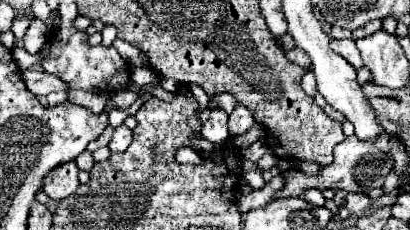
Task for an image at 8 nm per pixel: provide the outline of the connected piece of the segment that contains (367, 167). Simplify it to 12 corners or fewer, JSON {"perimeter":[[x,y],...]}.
{"perimeter":[[348,136],[318,176],[286,174],[278,198],[308,188],[370,192],[394,160]]}

